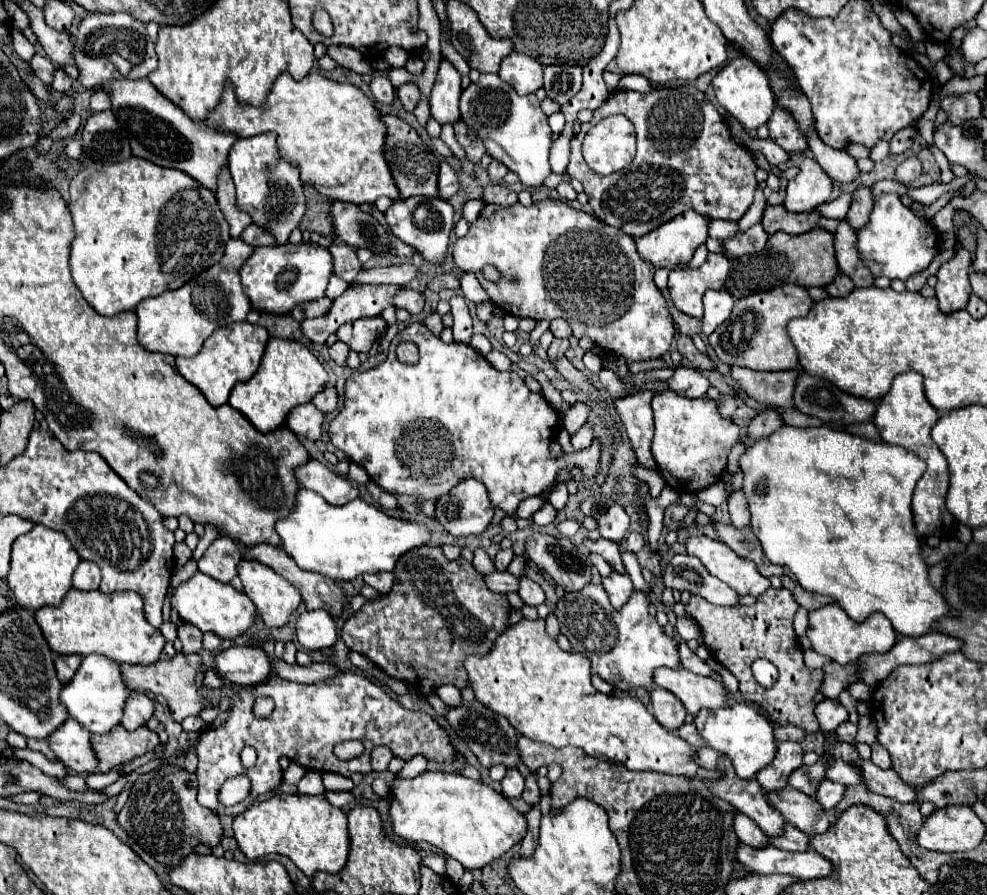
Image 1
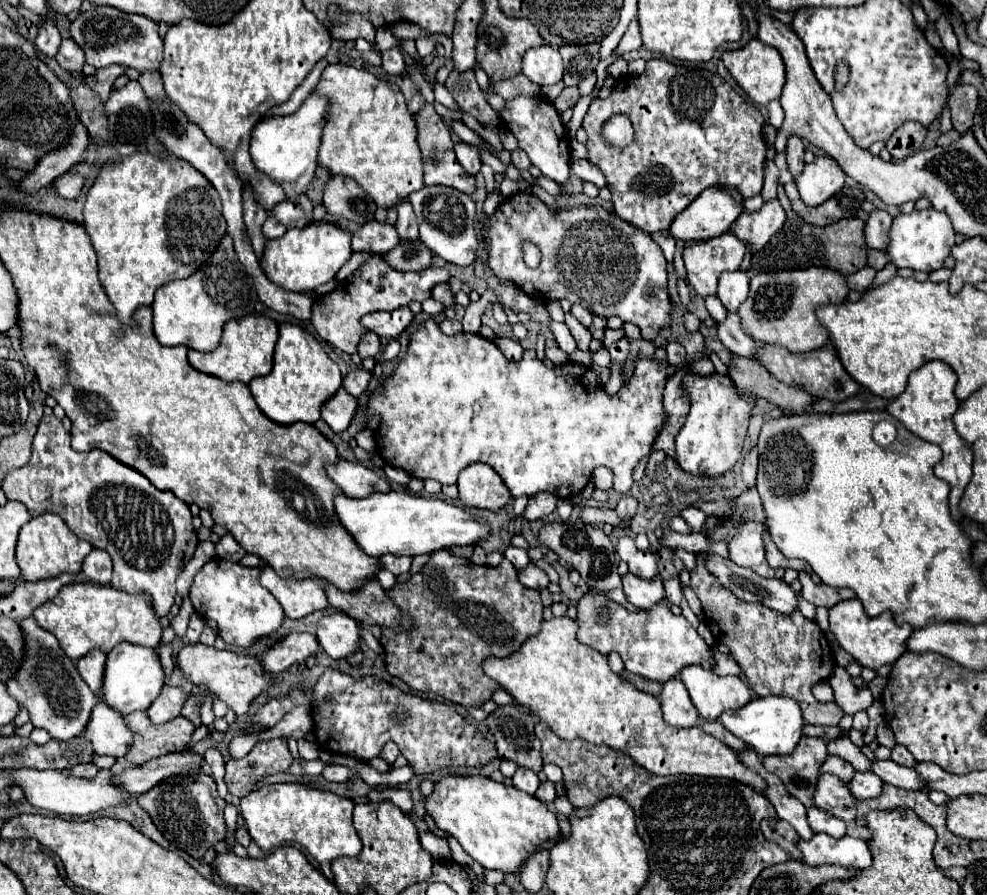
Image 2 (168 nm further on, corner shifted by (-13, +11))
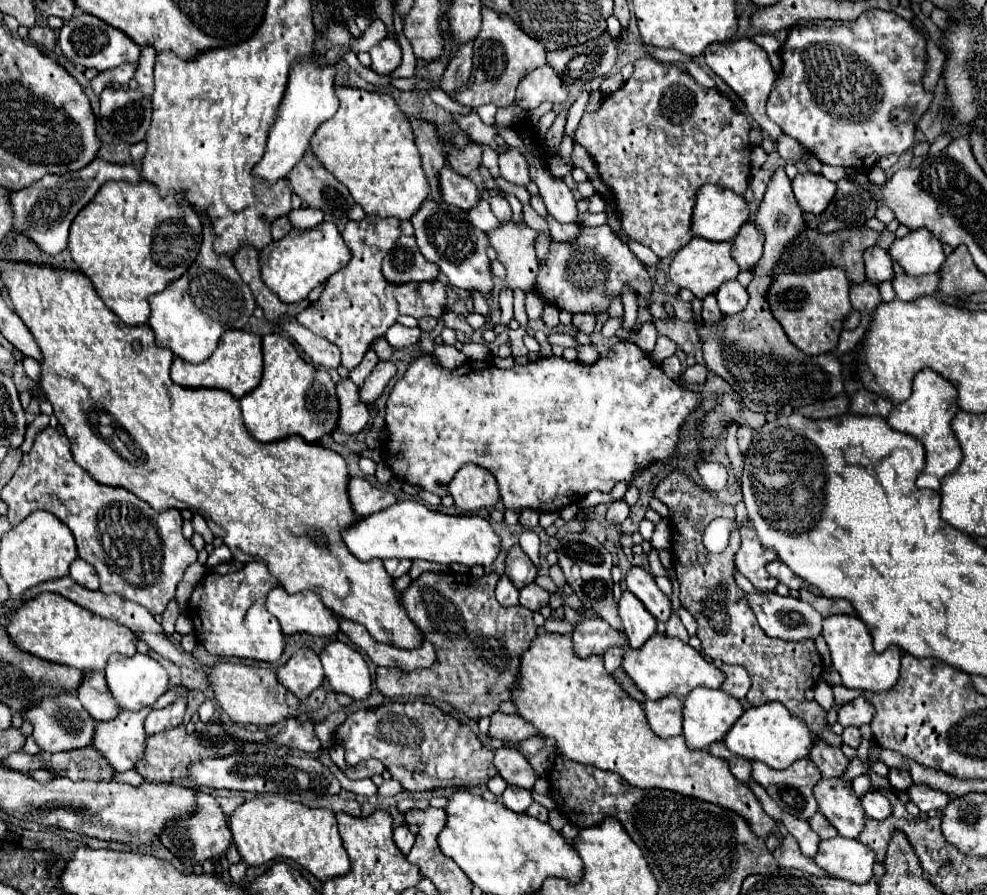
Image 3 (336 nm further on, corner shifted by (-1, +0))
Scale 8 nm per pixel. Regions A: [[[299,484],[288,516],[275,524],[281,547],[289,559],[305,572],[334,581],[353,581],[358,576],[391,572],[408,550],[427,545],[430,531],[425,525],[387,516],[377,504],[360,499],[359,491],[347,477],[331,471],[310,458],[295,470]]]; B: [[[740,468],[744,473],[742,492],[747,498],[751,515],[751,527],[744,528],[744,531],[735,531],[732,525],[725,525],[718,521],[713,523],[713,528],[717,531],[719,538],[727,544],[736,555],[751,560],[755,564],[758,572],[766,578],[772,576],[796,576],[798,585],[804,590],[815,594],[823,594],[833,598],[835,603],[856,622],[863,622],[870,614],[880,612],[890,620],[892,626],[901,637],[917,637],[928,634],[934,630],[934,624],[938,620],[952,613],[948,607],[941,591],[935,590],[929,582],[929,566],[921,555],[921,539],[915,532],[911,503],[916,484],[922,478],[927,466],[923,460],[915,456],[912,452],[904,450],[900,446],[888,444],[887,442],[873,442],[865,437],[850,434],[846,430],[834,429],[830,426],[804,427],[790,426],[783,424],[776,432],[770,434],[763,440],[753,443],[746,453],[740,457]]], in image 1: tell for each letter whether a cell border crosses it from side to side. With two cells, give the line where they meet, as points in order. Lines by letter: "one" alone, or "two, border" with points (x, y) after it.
A: two, border (299, 487), (316, 491), (334, 505), (341, 505), (358, 497)
B: two, border (751, 527), (751, 531), (759, 541), (763, 553), (773, 563), (785, 565), (792, 573)

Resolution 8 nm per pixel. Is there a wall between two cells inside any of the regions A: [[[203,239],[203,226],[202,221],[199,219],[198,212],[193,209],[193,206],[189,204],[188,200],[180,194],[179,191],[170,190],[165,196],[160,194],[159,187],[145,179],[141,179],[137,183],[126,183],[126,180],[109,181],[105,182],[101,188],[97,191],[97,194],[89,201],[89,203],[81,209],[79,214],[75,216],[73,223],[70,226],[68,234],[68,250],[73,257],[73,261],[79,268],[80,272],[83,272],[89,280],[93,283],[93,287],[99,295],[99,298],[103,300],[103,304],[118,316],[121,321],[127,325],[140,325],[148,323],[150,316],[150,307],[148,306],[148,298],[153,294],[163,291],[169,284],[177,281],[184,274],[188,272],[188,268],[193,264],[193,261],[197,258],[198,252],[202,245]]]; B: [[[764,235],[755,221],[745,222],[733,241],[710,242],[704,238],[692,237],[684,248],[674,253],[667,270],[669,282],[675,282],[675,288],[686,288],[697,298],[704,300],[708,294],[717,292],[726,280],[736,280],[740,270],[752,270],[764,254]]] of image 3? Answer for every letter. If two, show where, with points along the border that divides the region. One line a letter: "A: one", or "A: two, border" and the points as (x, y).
A: one
B: two, border (732, 241), (730, 256), (740, 269)

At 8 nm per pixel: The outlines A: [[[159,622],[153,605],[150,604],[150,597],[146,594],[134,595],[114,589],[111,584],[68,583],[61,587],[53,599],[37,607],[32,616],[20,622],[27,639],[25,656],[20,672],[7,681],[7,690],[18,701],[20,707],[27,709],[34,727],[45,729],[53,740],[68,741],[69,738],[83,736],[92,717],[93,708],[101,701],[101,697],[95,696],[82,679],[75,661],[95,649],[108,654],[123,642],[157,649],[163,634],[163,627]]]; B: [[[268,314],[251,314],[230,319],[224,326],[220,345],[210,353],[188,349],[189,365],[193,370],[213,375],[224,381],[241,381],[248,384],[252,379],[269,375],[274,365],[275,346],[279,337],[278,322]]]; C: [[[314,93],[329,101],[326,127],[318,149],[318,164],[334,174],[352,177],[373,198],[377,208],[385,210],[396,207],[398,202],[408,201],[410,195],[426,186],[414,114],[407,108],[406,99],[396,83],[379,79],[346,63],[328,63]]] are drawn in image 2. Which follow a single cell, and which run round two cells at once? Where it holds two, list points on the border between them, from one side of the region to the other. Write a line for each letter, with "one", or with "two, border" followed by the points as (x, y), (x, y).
A: two, border (32, 616), (41, 627), (46, 629), (56, 639), (62, 650), (74, 661)
B: one
C: one

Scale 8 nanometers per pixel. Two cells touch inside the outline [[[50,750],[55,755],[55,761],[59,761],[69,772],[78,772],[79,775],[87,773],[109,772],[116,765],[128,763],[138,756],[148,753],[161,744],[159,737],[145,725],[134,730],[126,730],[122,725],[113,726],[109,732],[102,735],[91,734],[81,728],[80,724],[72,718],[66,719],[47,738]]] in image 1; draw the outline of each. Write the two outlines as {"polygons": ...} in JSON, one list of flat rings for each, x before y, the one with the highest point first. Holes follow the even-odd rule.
{"polygons":[[[72,718,66,719,48,736,50,750,69,772,79,775,97,772,97,758,90,743,91,733]],[[120,724,102,735,91,734,90,743,97,758,97,772,101,773,141,757,161,744,157,734,145,725,129,731]]]}

